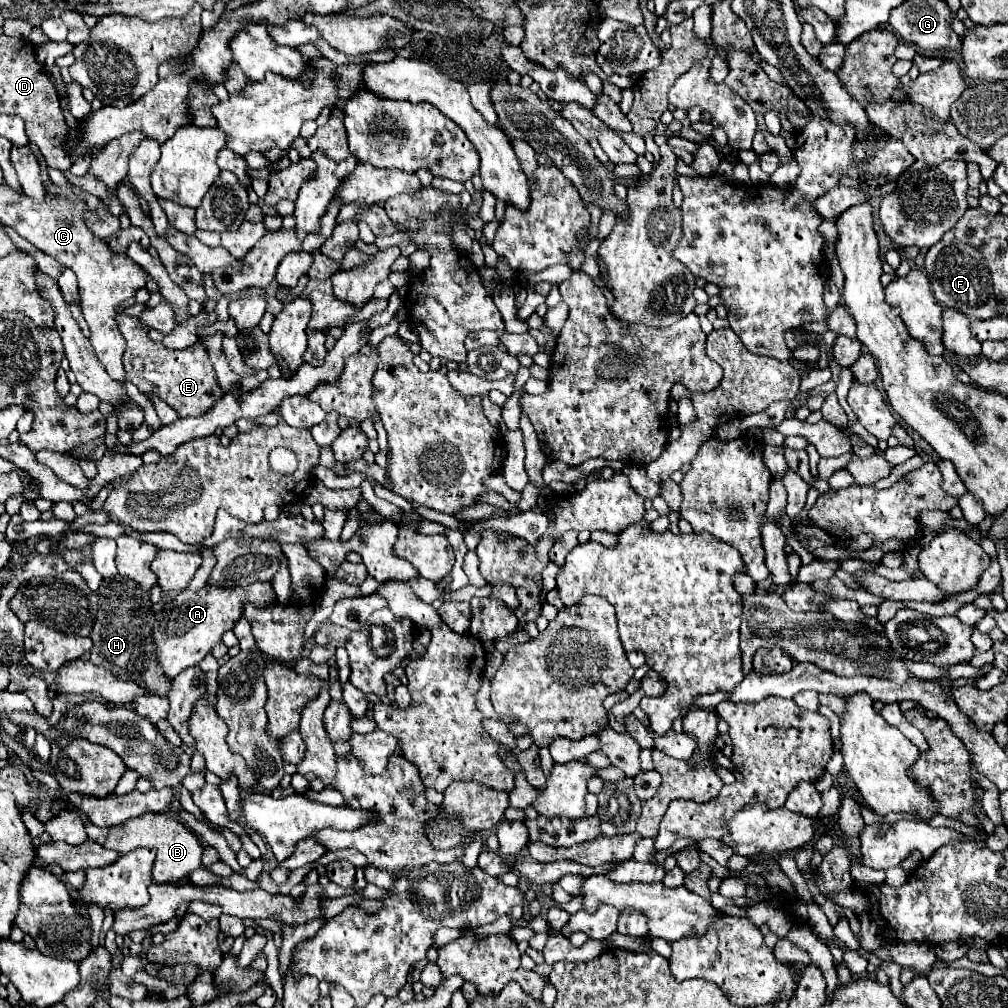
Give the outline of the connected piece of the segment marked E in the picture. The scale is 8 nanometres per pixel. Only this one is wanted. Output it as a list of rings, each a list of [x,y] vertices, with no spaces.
[[[118,313],[116,323],[122,337],[126,339],[126,351],[122,355],[126,379],[132,381],[144,395],[148,395],[150,391],[156,393],[162,401],[176,409],[180,417],[204,415],[206,411],[210,411],[210,407],[214,407],[214,403],[218,403],[218,399],[222,399],[224,391],[218,385],[208,351],[200,341],[186,349],[168,349],[148,337],[148,329],[138,321],[138,317]]]

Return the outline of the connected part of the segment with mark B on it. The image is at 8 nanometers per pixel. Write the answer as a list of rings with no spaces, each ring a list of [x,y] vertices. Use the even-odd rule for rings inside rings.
[[[148,811],[144,815],[128,819],[126,823],[110,829],[110,835],[104,845],[108,849],[120,851],[120,853],[128,853],[136,847],[156,849],[156,863],[154,863],[154,871],[152,871],[156,883],[176,883],[176,881],[184,879],[186,875],[190,875],[192,871],[196,871],[198,867],[202,867],[204,849],[202,849],[198,837],[182,821],[178,821],[176,817],[172,817],[168,813]]]

